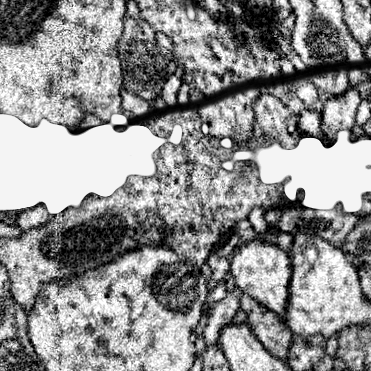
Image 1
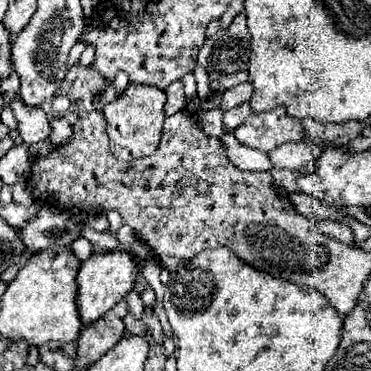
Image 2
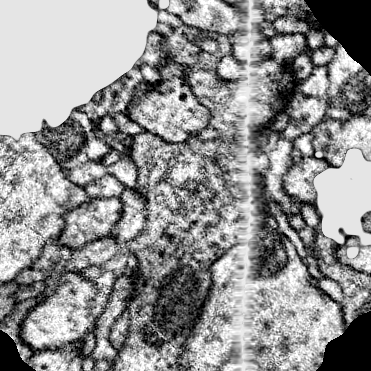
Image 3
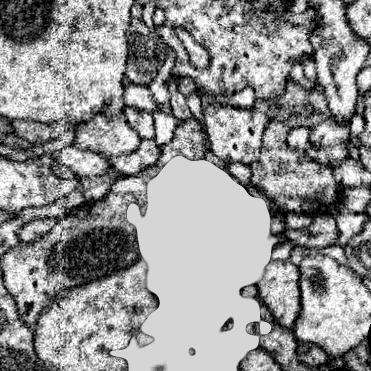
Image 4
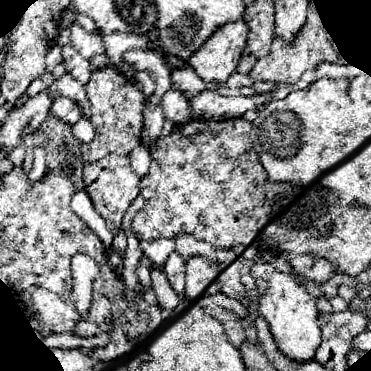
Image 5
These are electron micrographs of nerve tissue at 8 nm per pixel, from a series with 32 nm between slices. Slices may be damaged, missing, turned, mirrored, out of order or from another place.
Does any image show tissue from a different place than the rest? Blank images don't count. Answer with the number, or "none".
none

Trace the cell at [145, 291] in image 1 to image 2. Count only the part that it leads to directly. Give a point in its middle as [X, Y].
[241, 348]

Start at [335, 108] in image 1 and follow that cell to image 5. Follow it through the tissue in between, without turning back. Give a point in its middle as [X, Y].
[69, 110]

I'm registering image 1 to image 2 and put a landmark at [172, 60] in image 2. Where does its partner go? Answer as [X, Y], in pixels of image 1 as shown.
[202, 74]

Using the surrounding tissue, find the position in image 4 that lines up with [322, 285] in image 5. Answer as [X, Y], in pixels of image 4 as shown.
[13, 228]

